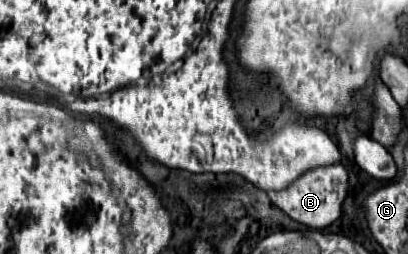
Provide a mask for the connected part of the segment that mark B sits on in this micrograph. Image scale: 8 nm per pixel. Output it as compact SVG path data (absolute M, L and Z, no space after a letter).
M334 163L334 165L326 165L326 167L314 167L306 173L302 173L286 189L270 191L268 197L278 209L282 209L294 221L304 223L308 227L322 229L340 217L340 207L346 197L346 191L348 191L348 173L340 163Z

